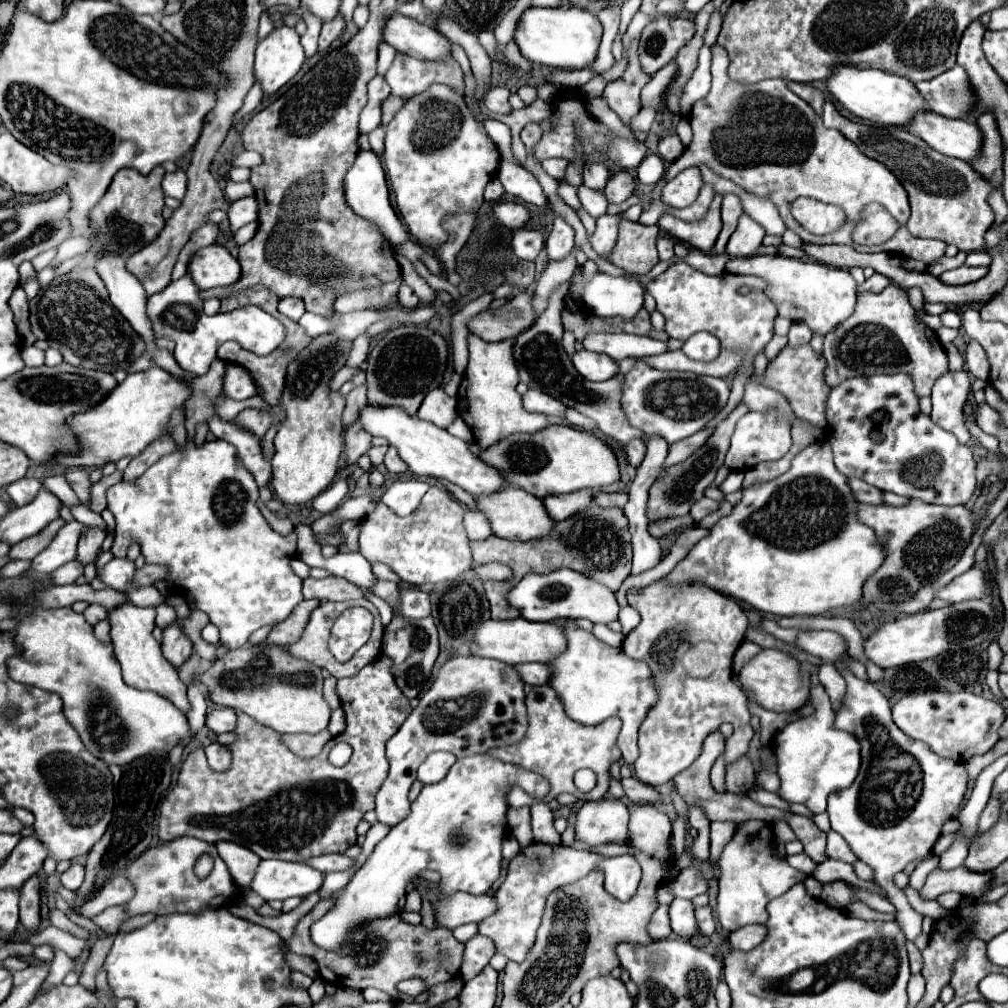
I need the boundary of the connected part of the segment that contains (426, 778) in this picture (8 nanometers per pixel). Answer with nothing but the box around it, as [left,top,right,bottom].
[417,751,455,785]

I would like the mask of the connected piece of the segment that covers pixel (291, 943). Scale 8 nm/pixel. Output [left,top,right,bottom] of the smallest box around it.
[287,899,465,1003]

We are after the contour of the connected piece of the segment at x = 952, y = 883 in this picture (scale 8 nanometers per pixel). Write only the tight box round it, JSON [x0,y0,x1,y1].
[921,867,991,899]

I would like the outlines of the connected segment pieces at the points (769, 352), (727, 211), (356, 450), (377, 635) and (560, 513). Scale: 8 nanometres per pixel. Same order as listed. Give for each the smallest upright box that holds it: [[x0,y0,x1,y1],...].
[[765,335,787,361],[715,195,743,253],[343,423,371,467],[289,599,383,679],[543,489,591,521]]

